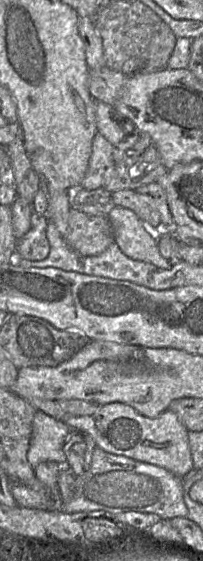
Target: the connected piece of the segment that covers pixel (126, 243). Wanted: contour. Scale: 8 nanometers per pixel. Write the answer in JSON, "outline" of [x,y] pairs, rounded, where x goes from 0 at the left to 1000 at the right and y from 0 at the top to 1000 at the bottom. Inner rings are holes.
{"outline":[[[547,367],[527,389],[562,431],[626,458],[729,467],[793,480],[847,474],[783,449],[754,412],[764,406],[734,406],[650,374]]]}

